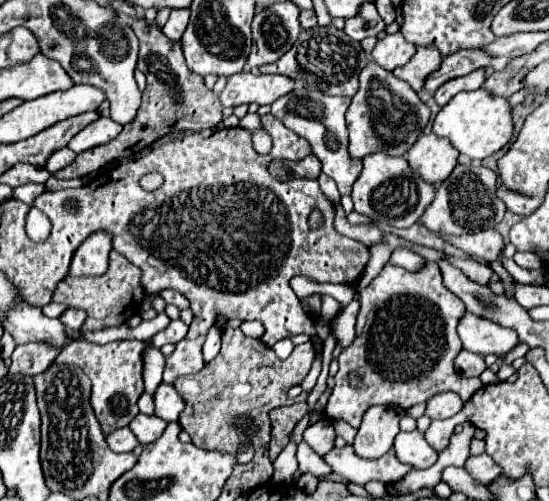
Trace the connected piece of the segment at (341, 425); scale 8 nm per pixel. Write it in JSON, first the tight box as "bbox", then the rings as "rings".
{"bbox":[333,421,357,445],"rings":[[[334,421],[333,426],[337,436],[342,437],[347,444],[352,445],[357,434],[357,429],[344,421]]]}

